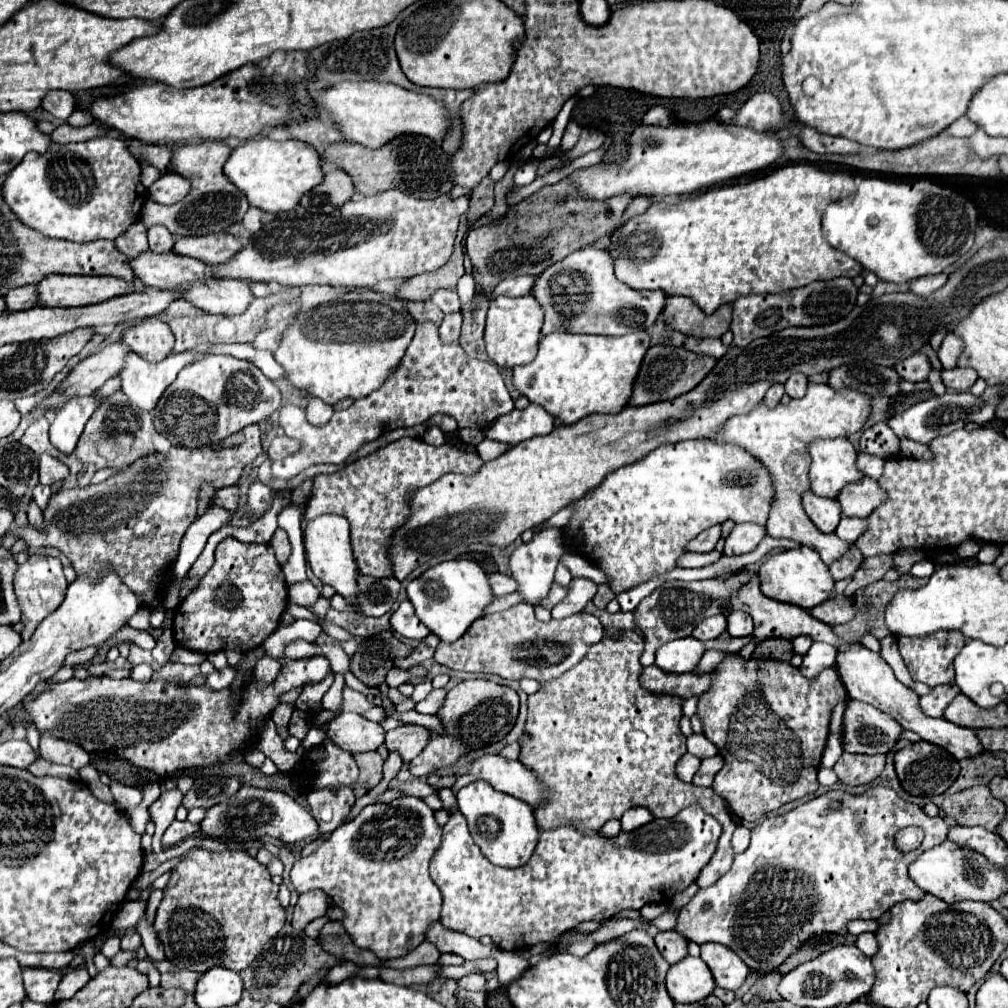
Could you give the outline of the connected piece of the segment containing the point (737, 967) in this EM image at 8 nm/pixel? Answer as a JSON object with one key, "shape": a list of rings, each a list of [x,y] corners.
{"shape":[[[719,943],[701,945],[701,959],[711,969],[715,983],[723,989],[735,991],[749,975],[749,967],[739,959],[739,955]]]}

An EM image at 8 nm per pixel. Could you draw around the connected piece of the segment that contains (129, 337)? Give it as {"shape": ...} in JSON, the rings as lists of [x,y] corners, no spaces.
{"shape":[[[155,317],[141,319],[139,323],[123,331],[123,343],[127,343],[137,355],[147,361],[161,361],[173,351],[173,333],[167,323]]]}

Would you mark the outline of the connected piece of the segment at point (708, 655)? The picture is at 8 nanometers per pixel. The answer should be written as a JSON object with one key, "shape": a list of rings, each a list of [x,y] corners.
{"shape":[[[705,651],[705,655],[701,657],[699,665],[695,667],[695,671],[701,671],[701,673],[713,671],[713,667],[719,663],[719,657],[723,657],[721,651]]]}

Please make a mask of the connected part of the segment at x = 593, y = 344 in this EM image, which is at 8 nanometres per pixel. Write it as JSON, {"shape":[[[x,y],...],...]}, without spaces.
{"shape":[[[555,331],[539,339],[539,353],[529,365],[513,367],[513,387],[563,423],[577,423],[593,413],[619,413],[631,397],[635,373],[649,349],[645,331],[621,337],[575,335]]]}

